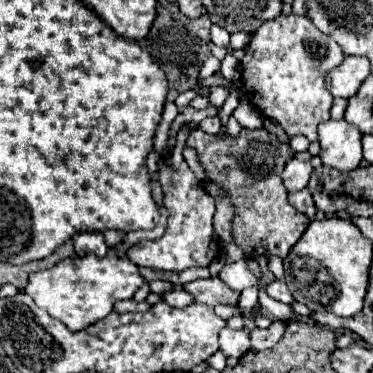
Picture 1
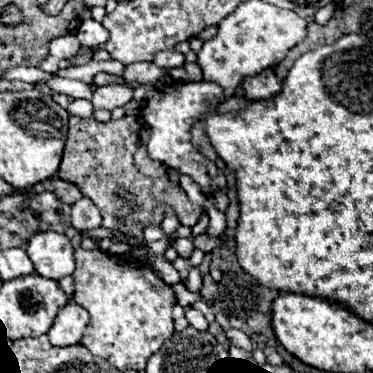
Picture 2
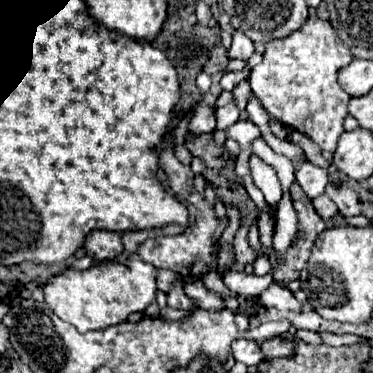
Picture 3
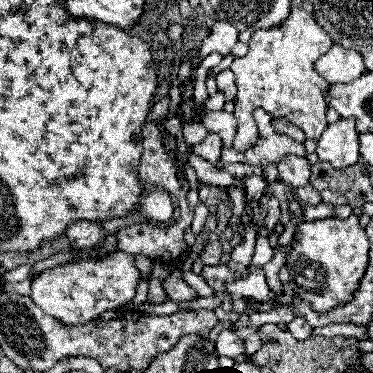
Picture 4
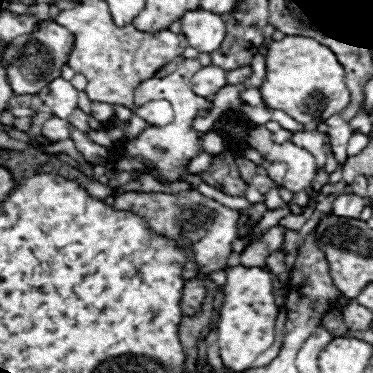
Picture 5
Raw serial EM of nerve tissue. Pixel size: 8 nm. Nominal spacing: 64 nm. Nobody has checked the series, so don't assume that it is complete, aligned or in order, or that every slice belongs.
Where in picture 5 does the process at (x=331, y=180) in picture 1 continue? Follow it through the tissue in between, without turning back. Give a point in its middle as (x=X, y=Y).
(x=246, y=25)

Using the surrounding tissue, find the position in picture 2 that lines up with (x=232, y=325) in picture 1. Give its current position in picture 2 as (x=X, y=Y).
(x=98, y=50)

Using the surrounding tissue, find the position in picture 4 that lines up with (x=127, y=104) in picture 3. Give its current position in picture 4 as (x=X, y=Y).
(x=109, y=97)

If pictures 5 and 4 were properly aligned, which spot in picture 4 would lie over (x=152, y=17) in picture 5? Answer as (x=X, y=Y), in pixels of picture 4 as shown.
(x=332, y=93)

